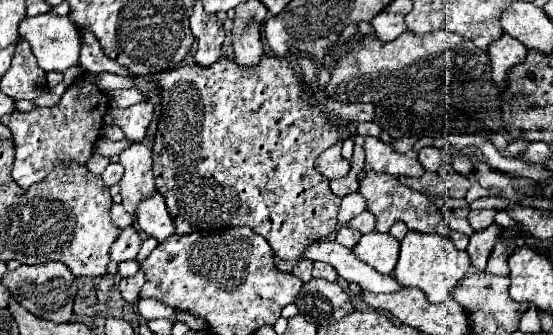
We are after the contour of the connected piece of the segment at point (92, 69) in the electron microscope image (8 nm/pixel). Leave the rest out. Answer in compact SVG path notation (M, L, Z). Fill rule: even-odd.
M81 31L83 35L83 49L81 49L81 59L79 59L79 65L89 71L89 73L101 73L101 71L107 71L107 73L115 73L115 75L121 75L121 77L133 77L137 79L127 67L115 63L113 59L109 59L103 51L101 51L101 45L99 41L95 39L93 33L89 31Z

